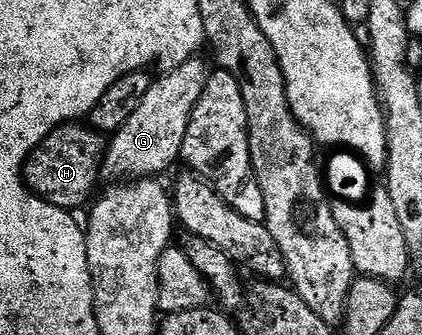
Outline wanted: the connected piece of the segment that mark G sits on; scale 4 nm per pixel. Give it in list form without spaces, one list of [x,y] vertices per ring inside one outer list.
[[[200,56],[192,57],[189,61],[184,61],[179,67],[170,69],[160,74],[154,80],[153,85],[143,95],[143,103],[135,107],[135,115],[119,127],[119,131],[108,138],[105,150],[105,160],[103,162],[104,176],[109,179],[153,179],[161,173],[174,160],[180,158],[183,139],[187,135],[187,127],[191,123],[191,115],[201,98],[201,92],[205,90],[205,84],[209,78],[210,66],[205,66],[201,62]]]

